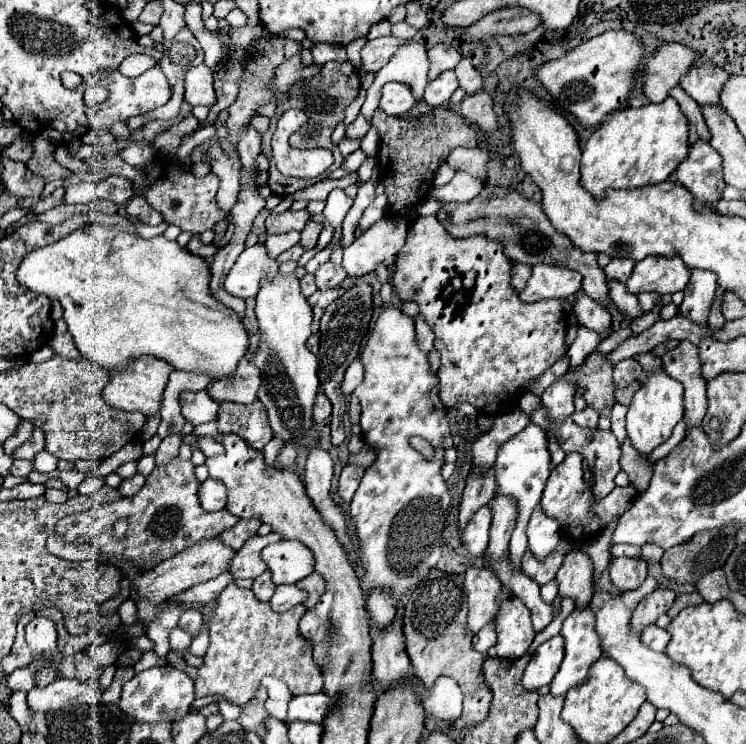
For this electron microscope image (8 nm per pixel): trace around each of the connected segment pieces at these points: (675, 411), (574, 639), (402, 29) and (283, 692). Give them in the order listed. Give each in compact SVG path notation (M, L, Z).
M664 370L642 376L642 386L634 394L632 404L628 406L628 414L626 414L628 438L642 456L648 456L656 446L664 444L672 436L674 426L682 420L682 414L684 414L682 392L684 392L684 388L680 386L680 382L668 378L668 374L664 374Z
M588 608L570 614L562 624L560 634L564 638L564 660L550 684L552 696L564 696L572 686L584 682L590 666L602 656Z
M398 22L398 24L392 26L392 34L401 41L407 41L416 34L416 28L410 26L408 22Z
M266 676L266 678L262 680L262 684L264 684L266 690L268 690L268 698L266 698L266 702L264 702L264 708L268 710L270 716L274 716L274 718L278 718L278 720L284 722L284 718L286 718L286 708L288 708L288 702L290 702L290 698L292 698L288 686L284 686L284 682L280 682L280 680L274 678L274 676Z

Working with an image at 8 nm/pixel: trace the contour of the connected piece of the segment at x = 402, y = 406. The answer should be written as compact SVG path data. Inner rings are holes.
M398 306L382 308L372 334L366 342L364 352L360 354L360 362L364 364L364 380L354 390L362 404L360 428L362 440L366 446L376 450L376 462L364 470L360 486L350 504L350 518L356 526L358 548L356 548L356 570L358 580L368 596L366 610L372 628L384 630L390 626L394 616L400 612L402 598L406 592L420 582L420 578L436 566L442 554L442 532L446 526L446 516L450 508L450 492L440 474L444 464L444 446L442 440L450 436L450 424L446 416L446 406L440 400L440 382L438 372L430 370L428 354L416 342L416 330L412 316L404 314ZM422 436L426 438L434 450L434 462L426 462L412 446L410 438Z

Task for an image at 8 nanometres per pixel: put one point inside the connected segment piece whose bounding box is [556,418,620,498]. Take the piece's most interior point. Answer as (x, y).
(599, 448)

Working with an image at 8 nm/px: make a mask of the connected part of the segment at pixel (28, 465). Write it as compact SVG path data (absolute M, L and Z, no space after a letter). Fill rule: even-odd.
M14 460L10 468L10 475L26 478L33 469L34 467L31 461Z

